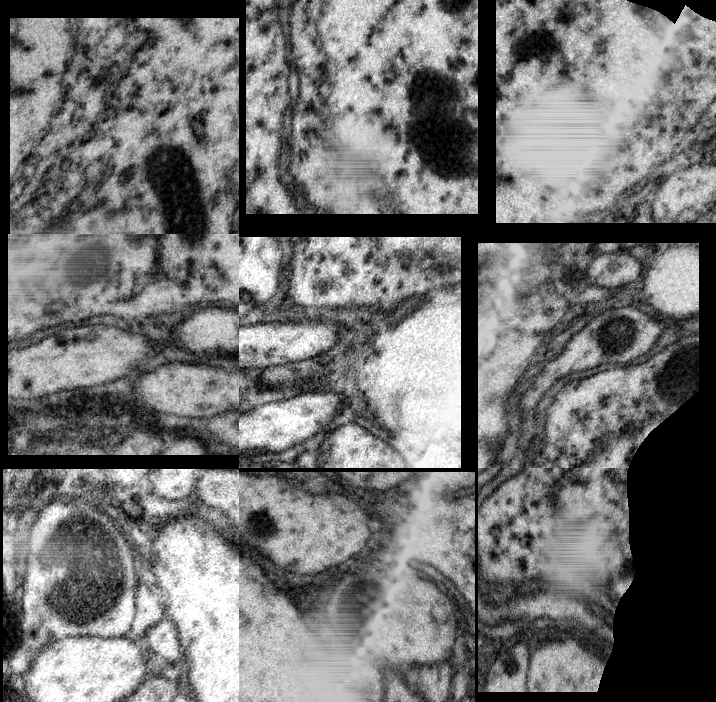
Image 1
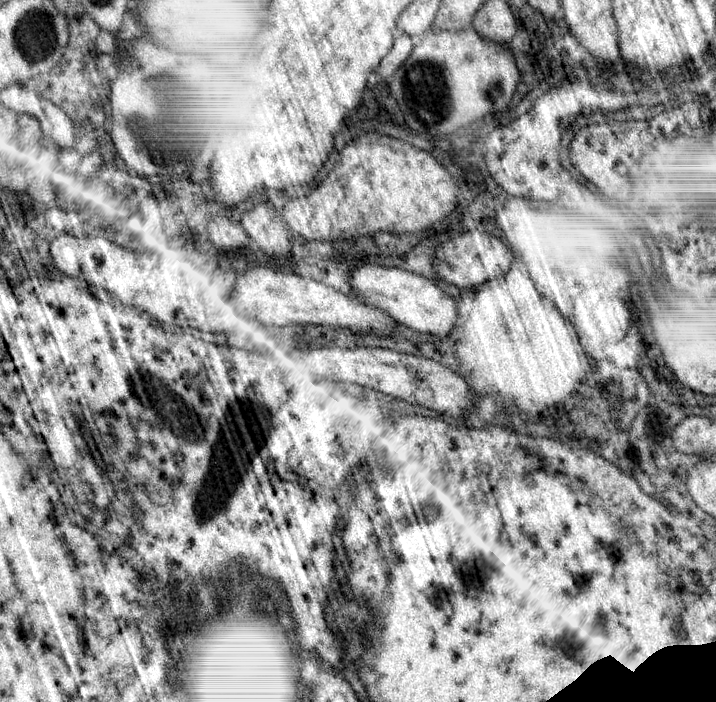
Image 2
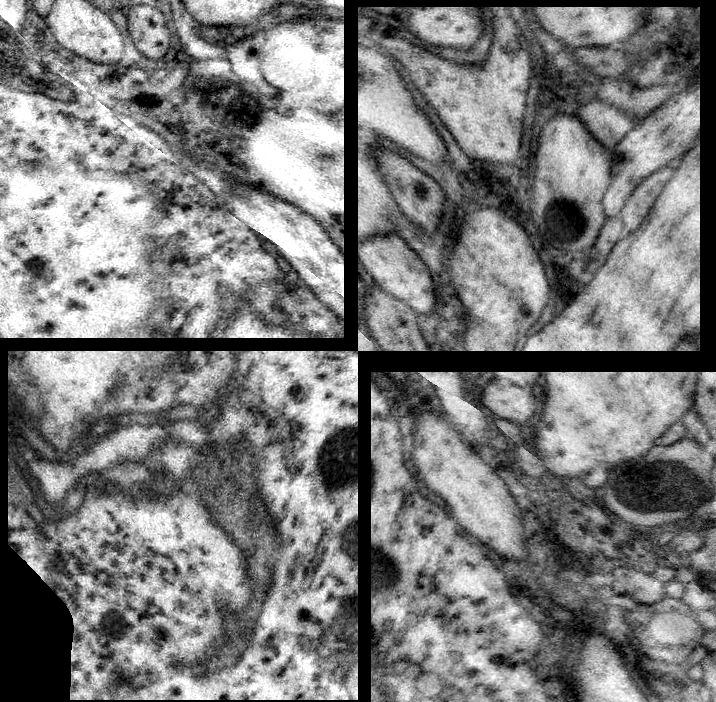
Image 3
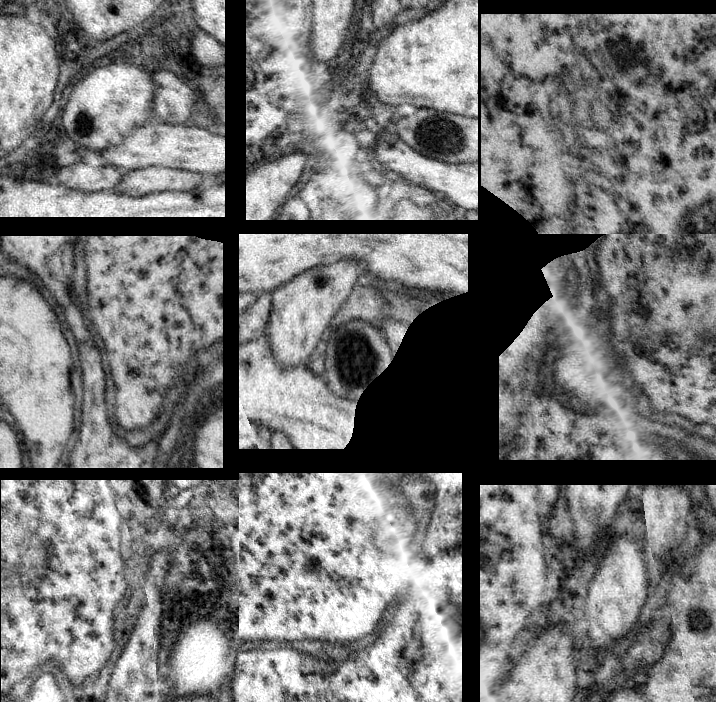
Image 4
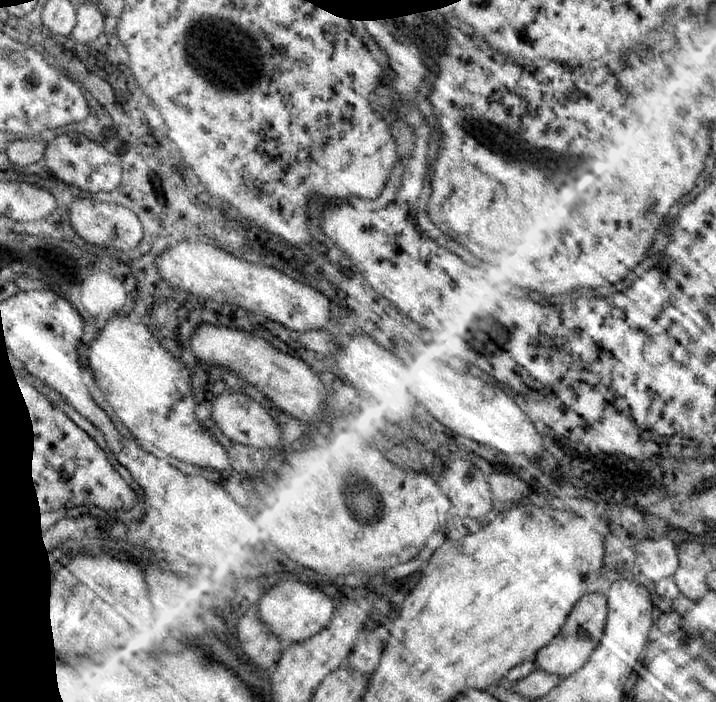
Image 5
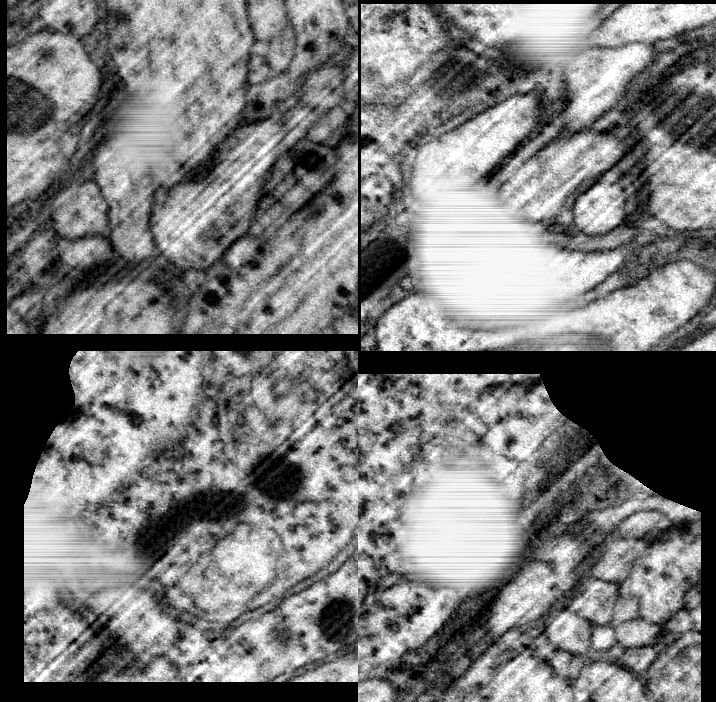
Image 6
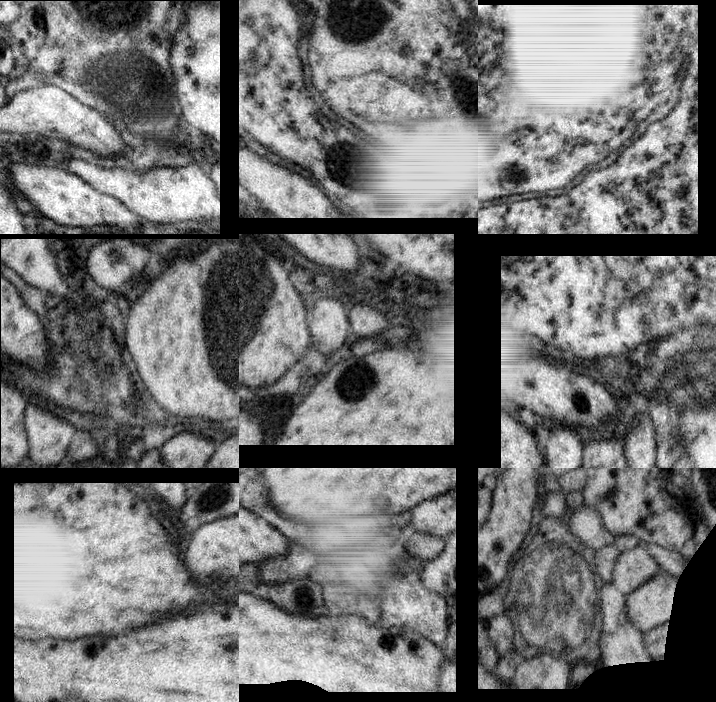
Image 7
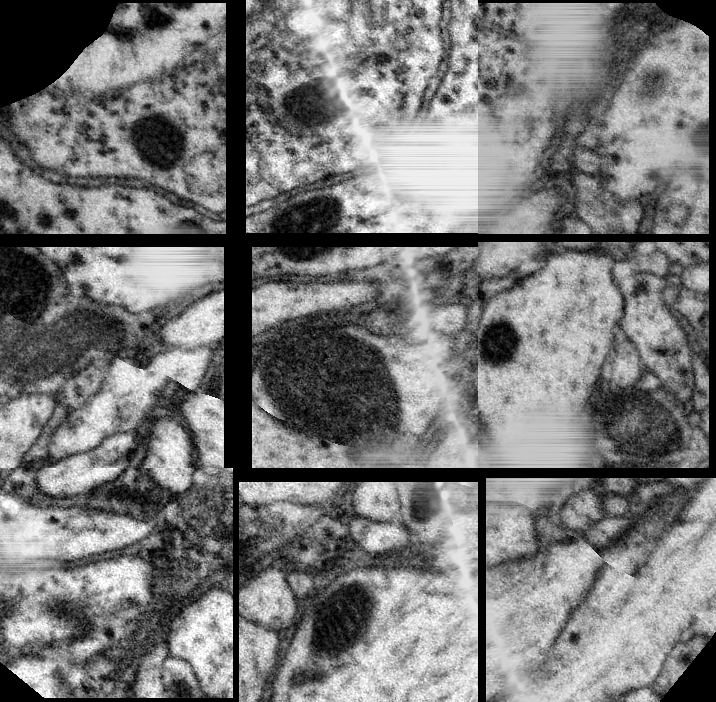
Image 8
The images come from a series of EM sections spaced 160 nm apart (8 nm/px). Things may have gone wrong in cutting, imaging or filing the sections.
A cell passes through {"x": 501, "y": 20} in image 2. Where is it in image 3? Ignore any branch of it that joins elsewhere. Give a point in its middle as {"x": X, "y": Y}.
{"x": 602, "y": 120}

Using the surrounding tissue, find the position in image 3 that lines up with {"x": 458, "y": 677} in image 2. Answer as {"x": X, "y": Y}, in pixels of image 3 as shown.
{"x": 33, "y": 371}

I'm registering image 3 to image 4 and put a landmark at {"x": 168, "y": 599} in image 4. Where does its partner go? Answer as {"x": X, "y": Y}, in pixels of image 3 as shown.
{"x": 235, "y": 144}

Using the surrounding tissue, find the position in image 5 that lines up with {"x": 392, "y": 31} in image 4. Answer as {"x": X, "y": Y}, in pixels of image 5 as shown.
{"x": 525, "y": 521}

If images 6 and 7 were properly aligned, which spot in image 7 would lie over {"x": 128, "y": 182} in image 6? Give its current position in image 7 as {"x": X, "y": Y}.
{"x": 233, "y": 497}

